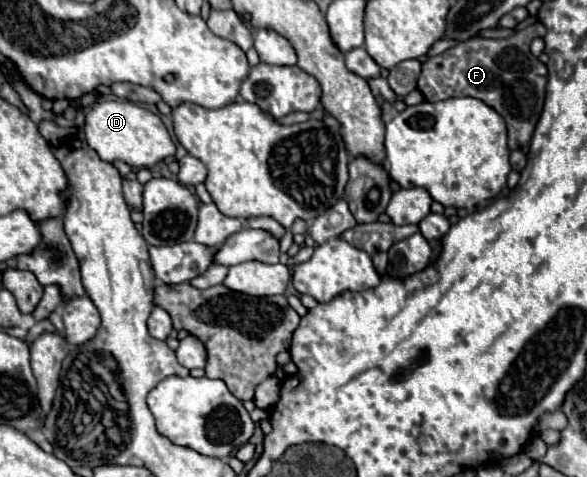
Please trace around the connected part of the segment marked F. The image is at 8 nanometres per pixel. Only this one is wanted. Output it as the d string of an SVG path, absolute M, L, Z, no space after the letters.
M536 22L536 24L526 26L520 32L512 34L510 38L496 38L496 40L470 38L466 42L460 42L458 46L442 52L438 56L432 56L428 62L422 64L422 74L418 78L418 90L424 94L424 98L428 102L440 102L440 100L454 98L454 96L472 96L472 98L486 102L490 108L494 108L504 118L504 122L508 126L508 148L510 150L526 148L530 144L534 126L542 112L544 88L546 88L546 80L548 80L546 66L530 54L530 42L536 36L544 36L544 34L546 34L546 28L540 22Z

